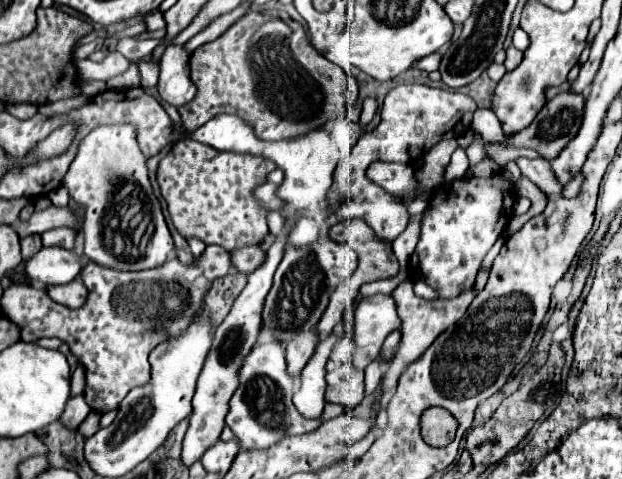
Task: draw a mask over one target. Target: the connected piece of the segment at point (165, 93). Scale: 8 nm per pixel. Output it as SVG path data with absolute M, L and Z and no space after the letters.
M169 46L163 52L157 90L159 96L175 108L195 98L197 88L189 78L189 54L183 52L183 46Z

